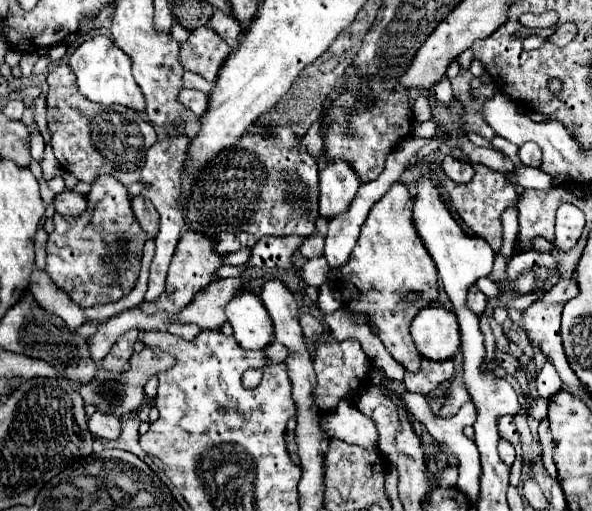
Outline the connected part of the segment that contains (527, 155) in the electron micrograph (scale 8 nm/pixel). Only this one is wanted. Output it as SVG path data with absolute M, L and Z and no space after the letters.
M522 145L520 151L518 151L518 157L528 167L540 167L542 153L540 153L540 147L538 145Z

